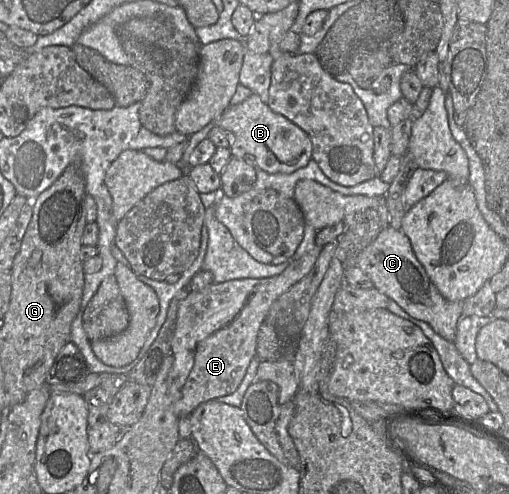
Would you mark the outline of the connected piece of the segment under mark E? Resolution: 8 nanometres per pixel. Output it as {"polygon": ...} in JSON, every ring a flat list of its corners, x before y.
{"polygon":[[315,245,299,259,291,259,289,266,279,275,213,283,199,292,190,292,181,301,172,339,174,364,167,377,168,396,179,418,189,416,203,402,237,390,256,356,258,332,271,305,309,273,321,248]]}

